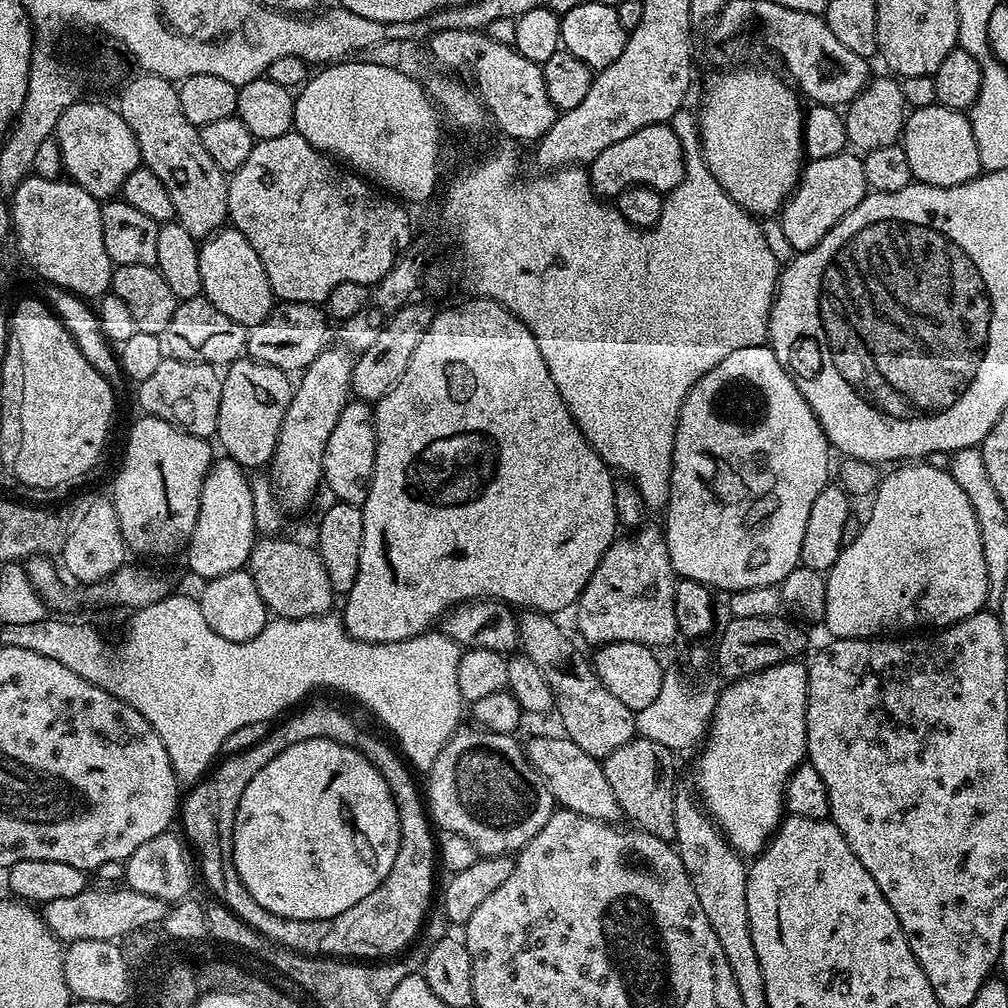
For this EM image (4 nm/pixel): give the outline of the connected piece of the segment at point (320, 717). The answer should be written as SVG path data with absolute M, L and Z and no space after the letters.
M312 704L309 708L303 708L296 710L301 710L301 712L293 711L291 713L293 716L289 720L281 719L279 721L281 724L265 740L260 740L257 744L250 745L245 752L236 752L233 756L228 757L225 755L215 765L216 788L214 787L214 794L221 802L232 806L239 804L246 786L250 786L254 774L258 774L258 770L262 770L262 766L266 766L266 762L278 758L278 754L282 754L282 750L286 750L298 742L306 742L310 738L326 738L351 748L357 748L374 765L379 765L381 763L380 755L384 755L388 760L393 759L392 764L394 767L400 768L403 765L405 766L406 760L404 756L398 754L397 749L391 743L388 745L386 741L379 740L378 737L371 736L368 732L363 732L342 709L335 708L332 704Z

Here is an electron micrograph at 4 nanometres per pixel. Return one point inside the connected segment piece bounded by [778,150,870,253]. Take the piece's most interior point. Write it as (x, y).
(829, 188)

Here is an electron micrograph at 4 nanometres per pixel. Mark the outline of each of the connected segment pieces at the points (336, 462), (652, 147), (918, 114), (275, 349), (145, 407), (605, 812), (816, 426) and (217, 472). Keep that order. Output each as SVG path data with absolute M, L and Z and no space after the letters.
M359 398L349 399L347 406L338 414L338 422L326 442L324 455L323 483L333 492L337 501L363 505L368 497L374 474L376 461L376 425L374 423L374 408L371 403Z
M671 123L642 126L642 130L634 130L630 138L622 138L622 142L614 142L614 146L602 150L587 169L593 192L601 198L615 198L622 190L635 184L645 184L661 194L676 188L684 177L686 149L672 127Z
M940 103L913 108L907 113L902 133L902 147L910 161L913 181L939 188L970 182L981 175L978 142L974 142L972 123L964 112L955 112Z
M289 300L277 303L267 318L248 328L247 355L289 374L303 373L329 347L328 324L329 317L321 305Z
M165 358L150 378L139 381L136 400L141 413L162 418L191 436L212 438L218 426L223 385L221 373L213 365Z
M564 734L558 736L532 736L526 740L528 761L552 791L552 799L561 809L577 812L586 818L616 822L622 813L610 782L606 782L603 763L586 754L582 747L569 740Z
M759 344L746 346L742 350L734 350L714 370L710 370L686 394L686 402L680 407L680 417L674 438L674 454L672 455L672 473L670 474L670 490L666 511L663 513L664 524L662 531L664 541L668 544L668 553L672 562L672 569L677 577L702 582L713 590L721 588L724 594L734 592L750 592L753 590L768 590L779 586L791 571L801 565L802 538L806 535L806 522L810 518L810 510L814 506L814 498L822 494L824 488L829 487L828 480L828 452L830 445L814 410L802 398L798 386L792 376L778 362L771 347Z
M227 458L213 459L208 467L206 478L202 482L202 494L198 506L198 518L194 522L192 536L186 545L188 552L188 568L196 576L201 576L201 581L207 582L218 578L222 574L239 572L245 567L250 558L250 550L258 539L258 531L254 520L254 500L251 497L251 479L249 473L236 460Z

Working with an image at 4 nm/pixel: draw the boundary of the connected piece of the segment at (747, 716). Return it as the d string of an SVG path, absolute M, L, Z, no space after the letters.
M788 660L784 664L775 664L761 672L755 672L749 676L744 676L740 680L731 681L727 685L728 689L721 691L716 697L716 708L713 710L711 724L708 725L706 739L703 741L704 749L700 752L700 757L696 760L696 788L702 807L716 823L720 833L727 840L728 844L745 858L755 858L763 852L768 841L772 839L776 829L780 827L780 821L785 815L784 806L784 786L788 782L788 777L792 771L800 764L805 763L808 750L808 731L806 730L806 710L808 709L808 669L796 660Z

